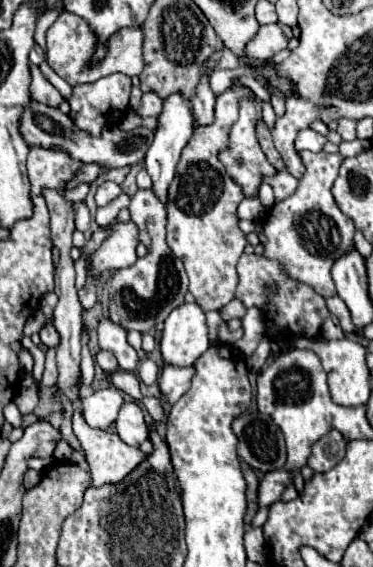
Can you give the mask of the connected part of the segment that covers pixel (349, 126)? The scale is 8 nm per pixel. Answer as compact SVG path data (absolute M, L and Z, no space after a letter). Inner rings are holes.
M341 119L337 133L343 137L343 141L353 141L355 139L355 121L353 119Z

